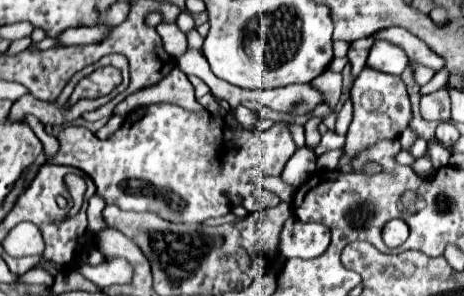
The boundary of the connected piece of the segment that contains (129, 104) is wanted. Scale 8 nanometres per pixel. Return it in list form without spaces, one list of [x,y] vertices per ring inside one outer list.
[[[175,65],[167,77],[163,77],[157,85],[151,85],[143,91],[137,91],[129,95],[125,101],[121,101],[115,107],[115,115],[125,117],[127,113],[135,111],[137,107],[143,105],[153,105],[153,103],[175,103],[187,111],[203,111],[203,105],[195,99],[193,85],[187,79],[187,75]]]

